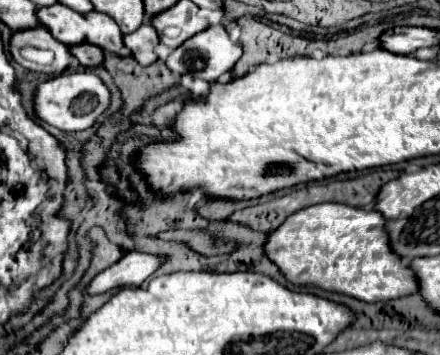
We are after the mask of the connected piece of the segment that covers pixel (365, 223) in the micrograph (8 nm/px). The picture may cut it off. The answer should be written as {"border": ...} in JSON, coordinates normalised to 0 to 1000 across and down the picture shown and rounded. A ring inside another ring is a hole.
{"border":[[[727,572],[727,577],[709,577],[664,600],[664,611],[645,623],[645,634],[636,634],[627,651],[609,662],[600,685],[600,713],[618,741],[627,741],[636,769],[673,808],[709,803],[709,808],[791,831],[832,854],[909,842],[909,837],[945,825],[950,792],[941,769],[932,763],[932,752],[886,701],[873,628],[877,617],[859,594],[827,594],[827,589],[777,577],[777,572]]]}

